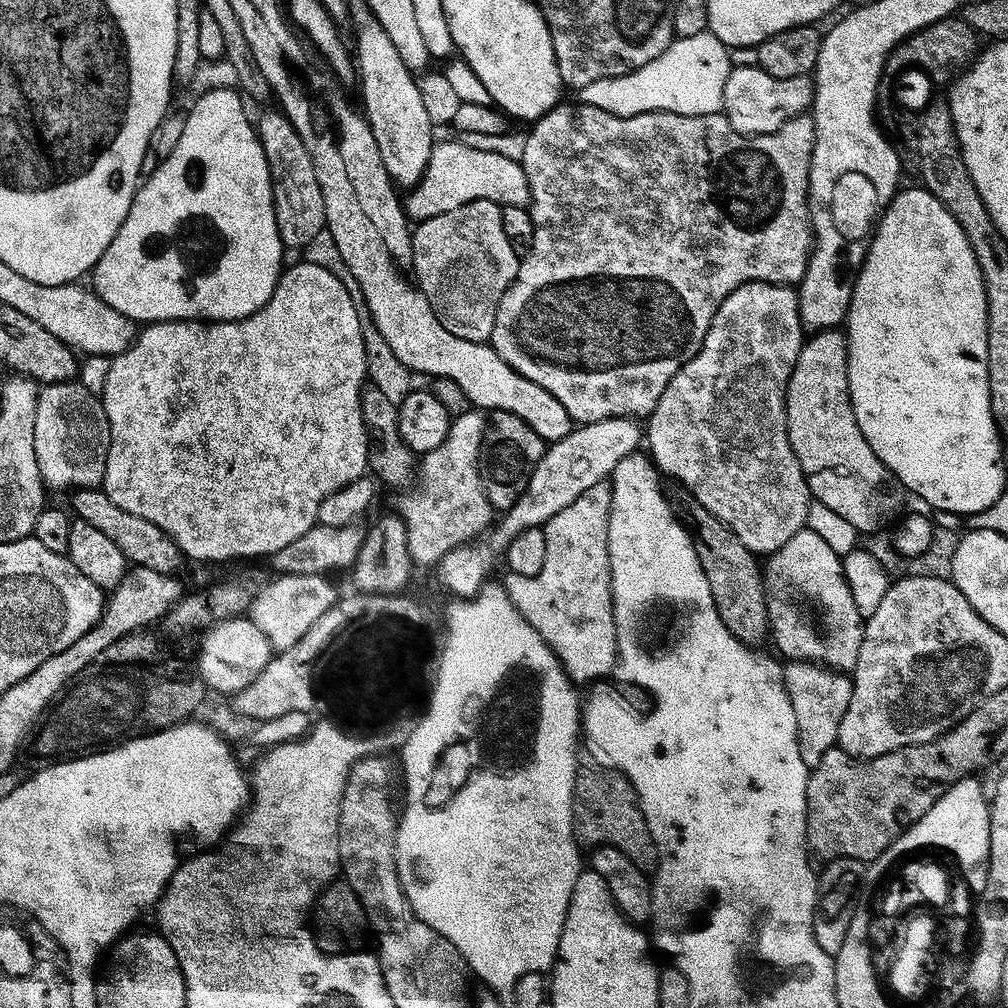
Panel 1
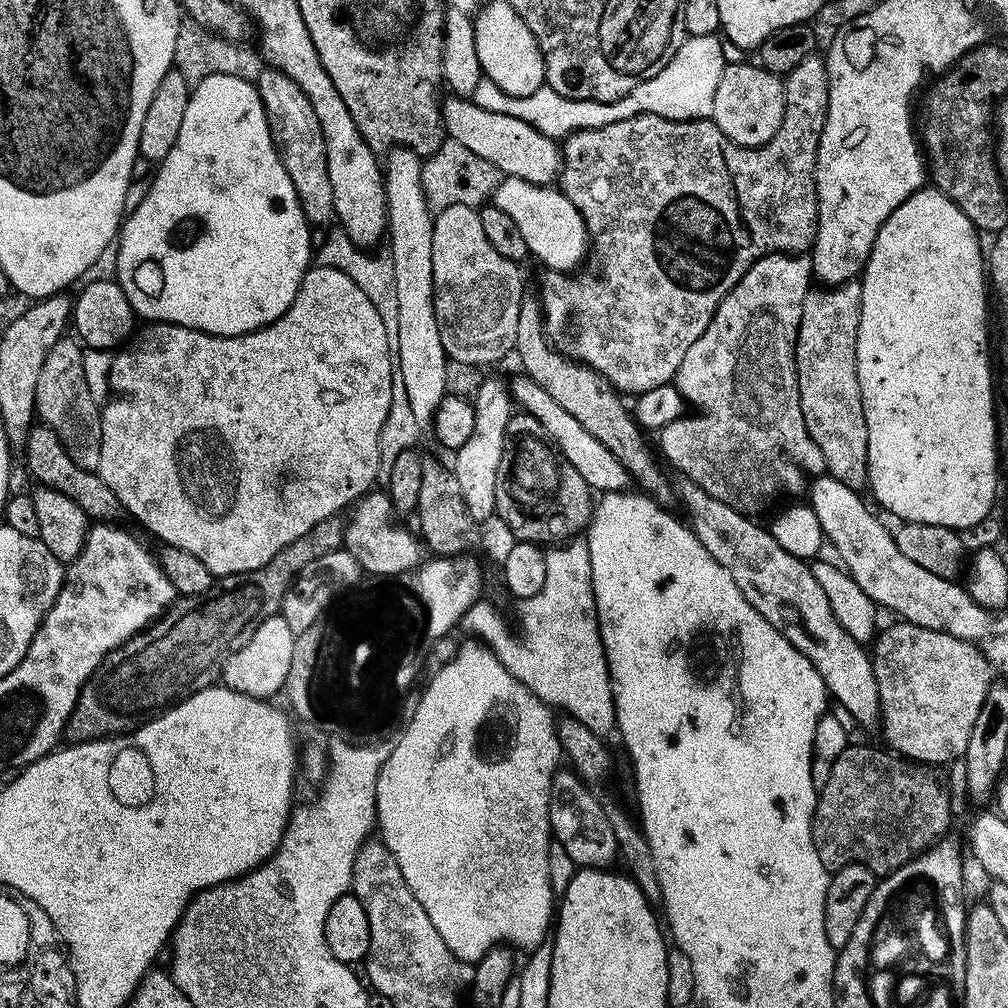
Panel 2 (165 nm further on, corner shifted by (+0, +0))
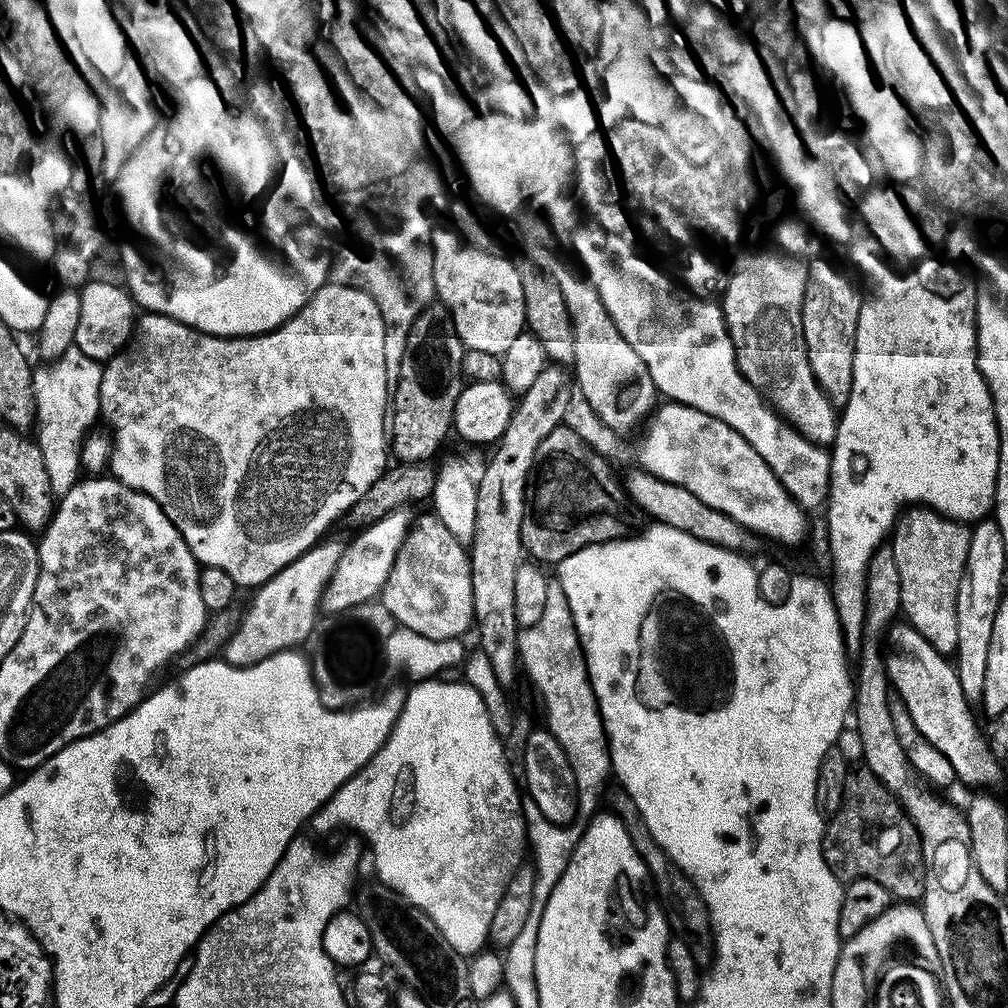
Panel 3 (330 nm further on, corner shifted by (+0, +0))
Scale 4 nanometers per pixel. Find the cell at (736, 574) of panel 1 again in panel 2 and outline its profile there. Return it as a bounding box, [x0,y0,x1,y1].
[515,295,674,505]

